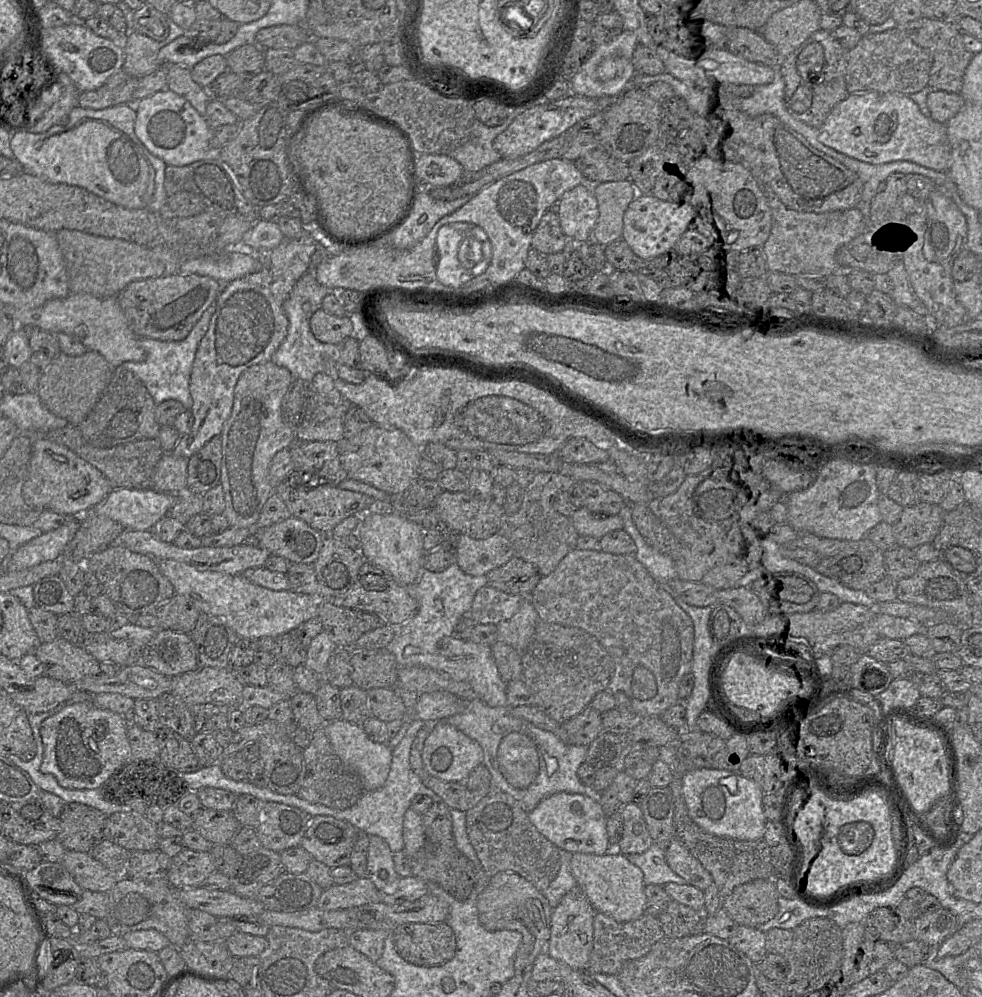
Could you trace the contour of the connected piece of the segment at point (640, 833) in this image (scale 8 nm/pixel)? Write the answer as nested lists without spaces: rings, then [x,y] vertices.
[[[633,801],[624,804],[620,814],[624,830],[616,849],[624,855],[645,852],[653,844],[653,839],[647,829],[640,805]]]

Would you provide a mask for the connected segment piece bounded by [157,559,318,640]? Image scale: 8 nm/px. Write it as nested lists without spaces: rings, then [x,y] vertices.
[[[175,560],[157,561],[160,571],[168,578],[174,591],[187,598],[200,613],[206,613],[223,618],[237,633],[239,638],[258,640],[262,637],[271,637],[274,640],[290,631],[295,630],[302,623],[318,616],[318,598],[308,594],[292,591],[274,591],[256,585],[242,574],[228,575],[214,571],[200,571],[191,565]]]

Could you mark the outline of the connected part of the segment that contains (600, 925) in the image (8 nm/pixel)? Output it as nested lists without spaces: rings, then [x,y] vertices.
[[[596,912],[593,928],[593,948],[586,969],[590,975],[598,973],[618,975],[627,961],[646,955],[652,946],[664,936],[658,917],[650,914],[644,914],[630,922],[620,923],[611,917]]]

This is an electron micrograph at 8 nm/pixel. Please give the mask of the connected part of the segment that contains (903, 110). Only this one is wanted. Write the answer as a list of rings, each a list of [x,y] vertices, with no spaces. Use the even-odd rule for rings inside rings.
[[[850,93],[819,128],[818,140],[837,152],[870,164],[911,161],[939,172],[946,172],[951,164],[945,124],[924,116],[907,94]]]

